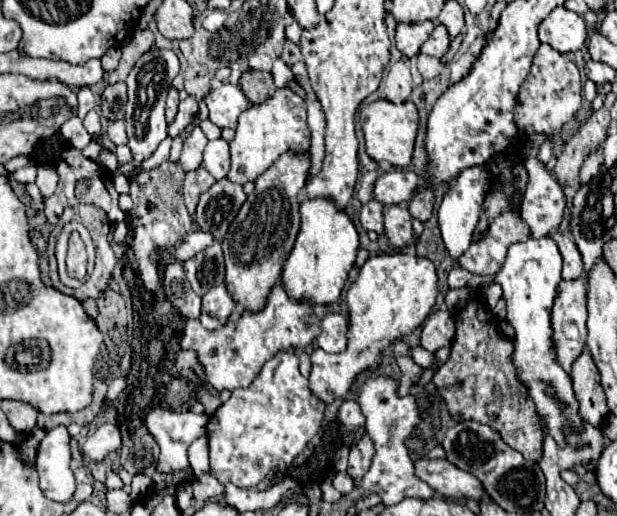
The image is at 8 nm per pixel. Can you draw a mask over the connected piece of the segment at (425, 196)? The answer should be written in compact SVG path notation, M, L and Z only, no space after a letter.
M422 188L420 192L416 192L410 200L410 206L408 206L412 218L418 218L420 222L426 222L430 216L432 216L432 210L434 210L434 194L430 188Z

